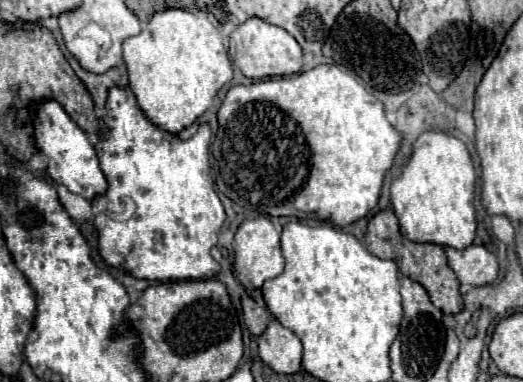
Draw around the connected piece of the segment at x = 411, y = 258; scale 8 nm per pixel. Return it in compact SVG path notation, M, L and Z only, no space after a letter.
M382 210L378 212L370 222L368 222L368 232L366 232L366 244L368 250L384 260L394 260L398 264L398 270L404 276L410 276L412 280L420 282L426 292L430 294L430 300L436 308L440 308L444 314L458 314L464 310L464 300L460 294L460 282L454 274L454 270L448 266L448 258L444 252L444 246L438 244L416 244L410 242L400 234L398 218L392 210Z

